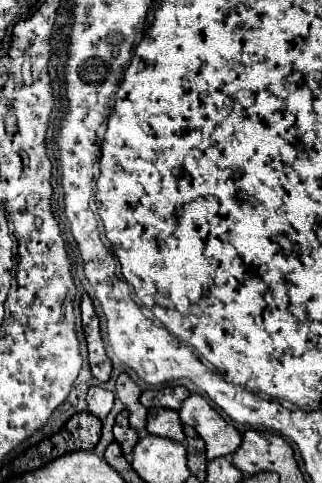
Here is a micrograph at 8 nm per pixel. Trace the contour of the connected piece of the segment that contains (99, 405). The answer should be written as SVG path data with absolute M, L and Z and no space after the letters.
M90 387L88 395L86 395L86 403L88 403L88 411L92 415L96 415L100 421L104 421L114 405L114 393L110 393L102 387Z

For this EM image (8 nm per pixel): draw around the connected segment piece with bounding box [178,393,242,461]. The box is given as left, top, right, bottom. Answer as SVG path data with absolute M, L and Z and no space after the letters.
M192 393L182 403L178 413L180 413L180 421L184 425L192 425L196 433L204 439L208 461L232 455L240 447L242 443L240 433L234 429L232 423L224 421L220 413L214 411L202 395Z

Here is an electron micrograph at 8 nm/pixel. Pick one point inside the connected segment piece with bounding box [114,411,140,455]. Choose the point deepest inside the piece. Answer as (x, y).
(125, 435)

